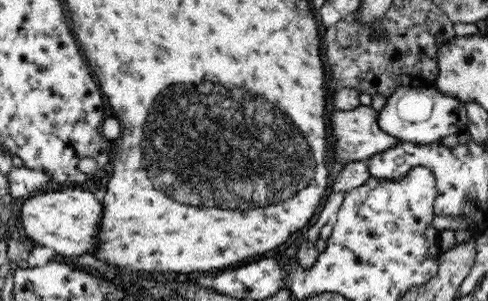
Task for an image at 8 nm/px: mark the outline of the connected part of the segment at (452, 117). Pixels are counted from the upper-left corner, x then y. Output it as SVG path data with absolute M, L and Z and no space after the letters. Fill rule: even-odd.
M398 88L378 111L378 124L384 132L415 144L433 144L467 127L465 103L456 96L444 94L438 88Z

